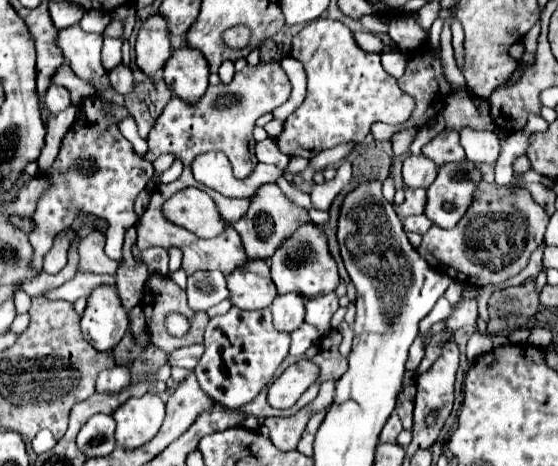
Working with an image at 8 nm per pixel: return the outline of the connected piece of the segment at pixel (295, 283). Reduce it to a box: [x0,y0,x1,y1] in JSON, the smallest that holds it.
[271,223,339,299]

